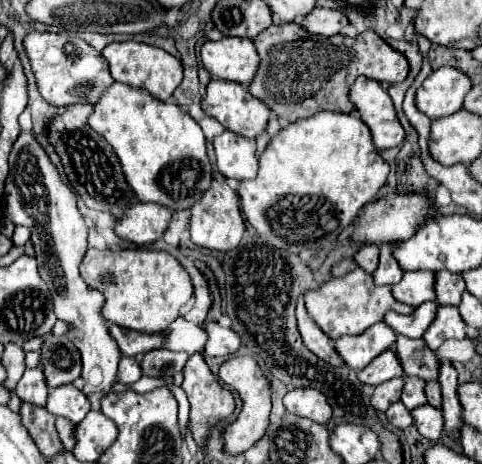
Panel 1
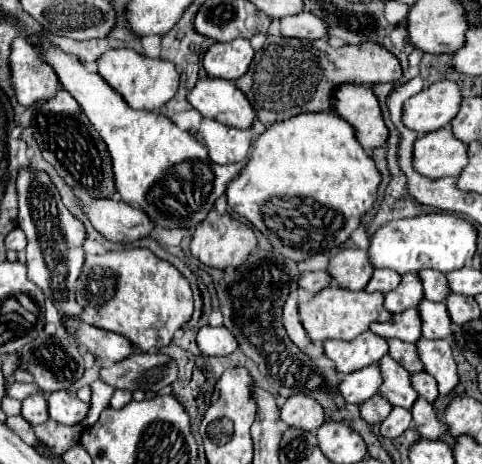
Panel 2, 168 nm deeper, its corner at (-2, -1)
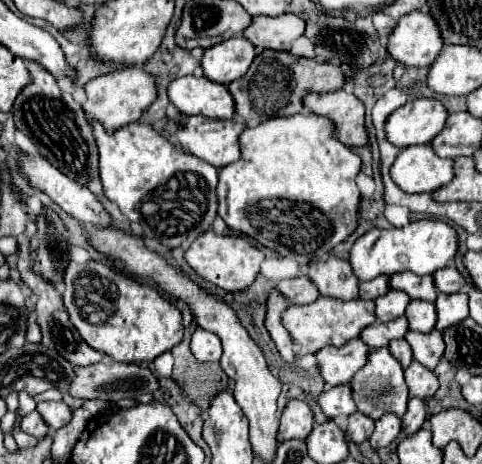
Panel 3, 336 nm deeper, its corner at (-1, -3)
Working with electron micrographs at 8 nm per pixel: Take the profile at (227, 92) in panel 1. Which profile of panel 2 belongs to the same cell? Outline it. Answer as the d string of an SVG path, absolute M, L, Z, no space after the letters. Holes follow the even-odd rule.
M201 79L189 91L189 103L203 117L235 129L249 129L255 121L255 109L247 97L225 79Z

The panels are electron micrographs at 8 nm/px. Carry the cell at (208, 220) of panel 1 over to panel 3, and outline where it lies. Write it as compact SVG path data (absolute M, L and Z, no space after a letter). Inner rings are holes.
M206 231L204 235L200 235L192 241L192 245L188 247L184 257L186 257L186 263L202 279L210 281L212 285L216 285L228 293L238 293L238 291L246 291L258 277L264 253L258 247L254 247L246 237L214 235L212 231Z

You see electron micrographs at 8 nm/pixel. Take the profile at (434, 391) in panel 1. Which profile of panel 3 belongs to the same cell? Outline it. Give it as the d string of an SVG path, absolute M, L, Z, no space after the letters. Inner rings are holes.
M412 361L408 369L404 369L406 375L406 383L410 389L412 397L420 397L420 399L428 399L438 391L438 377L426 369L422 363Z

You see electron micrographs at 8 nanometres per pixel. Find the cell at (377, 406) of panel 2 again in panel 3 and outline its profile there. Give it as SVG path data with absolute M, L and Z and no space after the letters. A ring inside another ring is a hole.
M352 413L348 417L348 427L344 431L346 439L360 445L362 441L368 439L368 435L372 435L372 427L374 427L374 421L368 419L366 415L360 415L360 413Z

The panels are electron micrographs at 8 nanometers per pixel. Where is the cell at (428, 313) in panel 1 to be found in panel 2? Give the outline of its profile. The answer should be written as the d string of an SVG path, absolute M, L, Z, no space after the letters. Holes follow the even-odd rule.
M407 309L385 323L373 323L369 329L385 339L397 337L407 343L417 343L421 337L421 315L417 309Z

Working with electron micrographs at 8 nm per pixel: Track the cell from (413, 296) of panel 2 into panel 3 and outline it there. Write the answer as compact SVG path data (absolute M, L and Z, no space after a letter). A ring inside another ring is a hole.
M388 291L386 295L378 297L374 303L376 303L376 309L374 309L376 319L386 323L390 319L404 315L404 309L410 303L410 297L404 295L404 291Z

